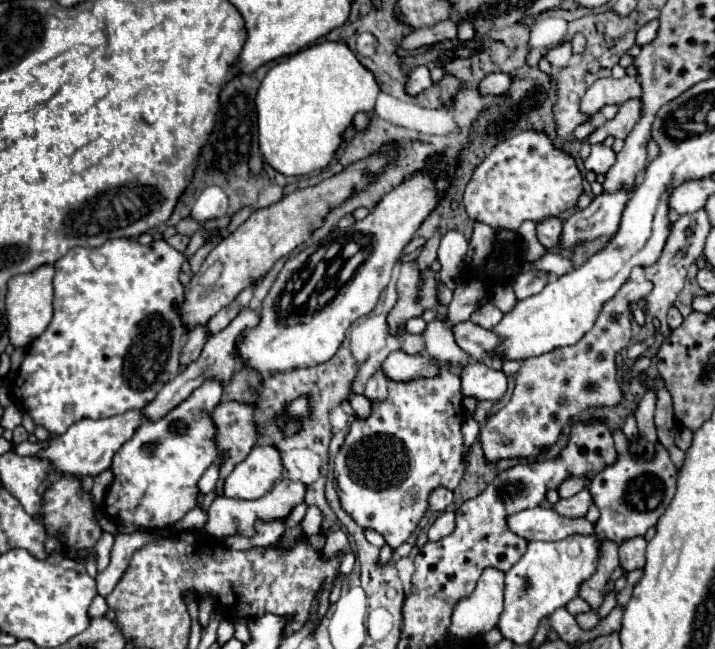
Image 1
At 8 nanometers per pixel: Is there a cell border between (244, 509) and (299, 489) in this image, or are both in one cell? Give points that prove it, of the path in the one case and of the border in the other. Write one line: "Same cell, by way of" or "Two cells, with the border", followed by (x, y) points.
Same cell, by way of (251, 505)

